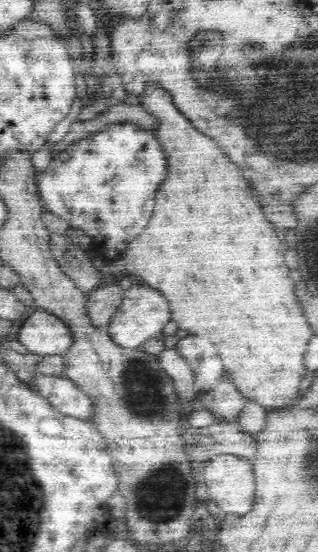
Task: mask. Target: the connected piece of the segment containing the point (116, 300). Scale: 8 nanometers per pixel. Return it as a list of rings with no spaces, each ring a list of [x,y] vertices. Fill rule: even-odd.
[[[114,279],[112,284],[103,284],[87,294],[87,315],[95,327],[106,327],[121,306],[125,290]]]

